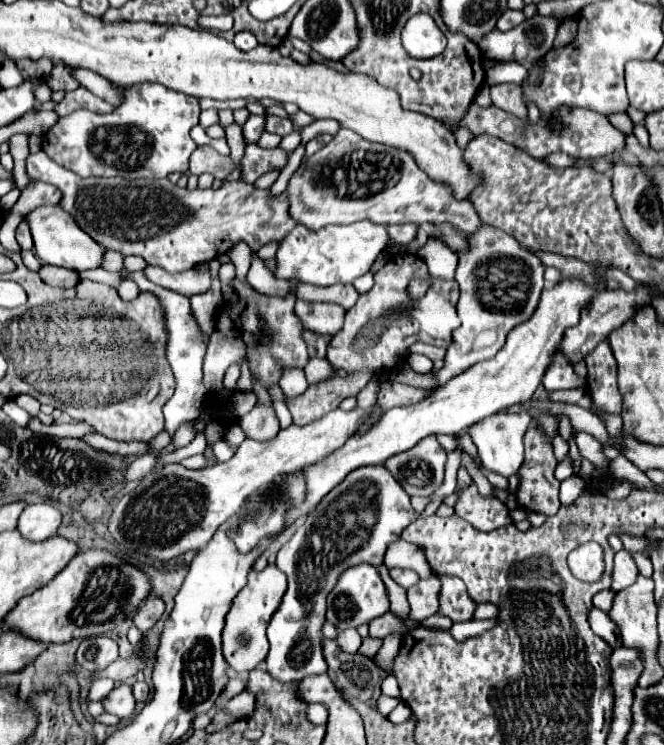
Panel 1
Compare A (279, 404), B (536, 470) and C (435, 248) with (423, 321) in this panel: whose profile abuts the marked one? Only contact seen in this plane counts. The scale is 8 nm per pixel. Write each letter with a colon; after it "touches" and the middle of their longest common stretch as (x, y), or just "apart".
A: touches (289, 411)
B: apart
C: touches (428, 271)

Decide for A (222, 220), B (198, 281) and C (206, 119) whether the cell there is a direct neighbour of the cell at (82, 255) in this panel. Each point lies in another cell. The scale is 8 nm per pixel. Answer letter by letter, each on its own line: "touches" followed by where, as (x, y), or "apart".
A: touches (82, 228)
B: apart
C: apart

